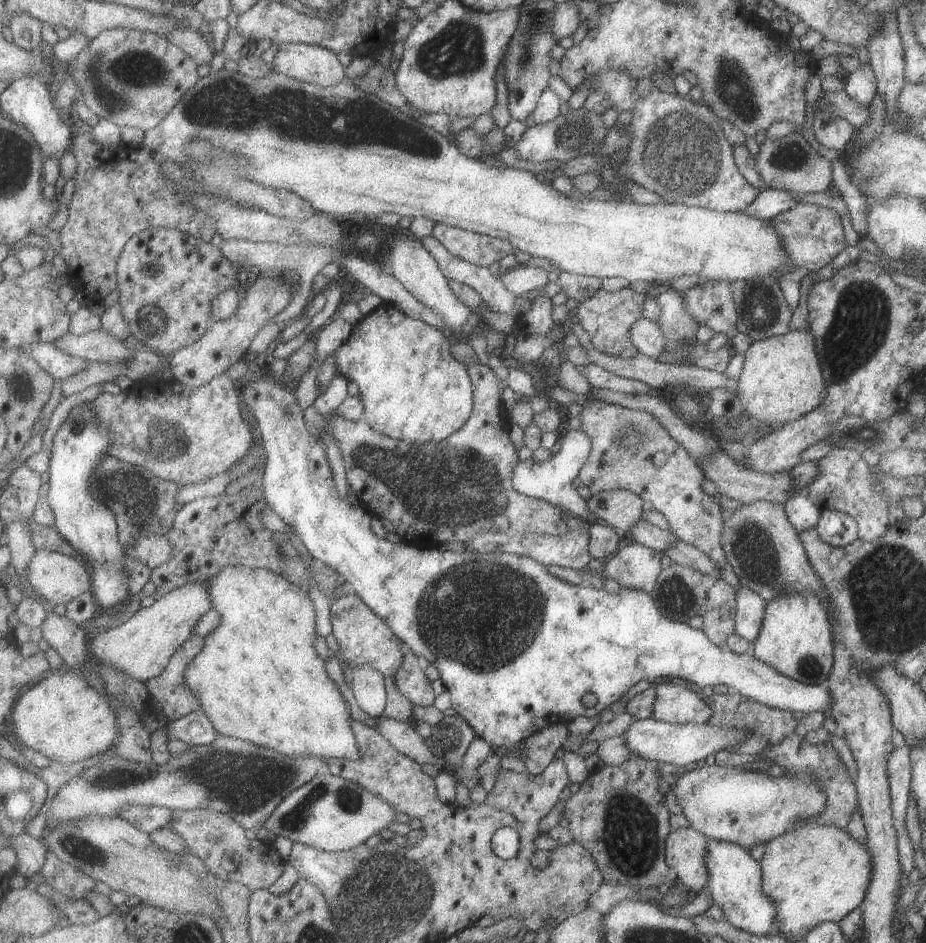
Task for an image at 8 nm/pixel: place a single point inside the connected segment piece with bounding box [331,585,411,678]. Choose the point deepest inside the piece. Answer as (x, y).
(364, 637)

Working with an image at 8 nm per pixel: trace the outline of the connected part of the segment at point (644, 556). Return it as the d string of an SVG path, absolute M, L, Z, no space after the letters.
M635 541L632 543L620 548L617 554L608 560L604 578L613 579L624 587L655 594L657 579L663 570L663 554Z

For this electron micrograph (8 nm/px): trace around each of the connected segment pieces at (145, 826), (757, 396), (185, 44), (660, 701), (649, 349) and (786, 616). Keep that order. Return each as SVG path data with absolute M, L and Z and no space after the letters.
M137 805L129 807L120 815L143 832L152 835L158 830L170 827L175 820L175 812L167 807L146 807Z
M809 329L789 331L778 337L753 341L746 350L737 396L753 418L778 426L793 422L815 410L827 396L814 336Z
M177 27L177 30L168 38L173 44L185 49L199 66L211 64L211 62L214 62L214 58L216 58L217 52L215 48L212 48L206 42L205 36L202 33L191 27Z
M678 684L657 686L657 696L651 718L666 723L696 725L710 721L713 711L701 694L687 690Z
M641 317L632 324L630 337L638 353L656 360L664 353L664 338L659 327L651 319Z
M806 591L778 596L765 606L762 629L753 644L755 658L791 680L806 685L826 684L835 662L835 636L826 606Z

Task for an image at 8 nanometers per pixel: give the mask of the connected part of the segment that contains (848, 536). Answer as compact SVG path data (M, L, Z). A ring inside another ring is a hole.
M822 511L815 528L822 542L832 547L846 547L859 539L856 520L839 511Z

